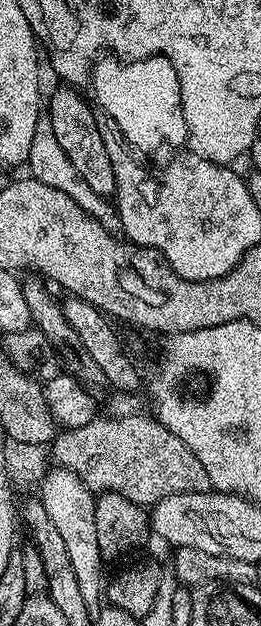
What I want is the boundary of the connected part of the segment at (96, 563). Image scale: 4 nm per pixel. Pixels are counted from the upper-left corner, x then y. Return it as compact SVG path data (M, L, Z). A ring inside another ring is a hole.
M51 468L46 471L37 498L42 502L45 512L49 512L49 520L53 520L57 533L64 540L69 560L73 563L73 573L77 576L77 585L81 588L81 596L87 603L95 604L105 590L104 579L99 579L105 559L101 556L101 548L97 548L96 495L72 470Z

